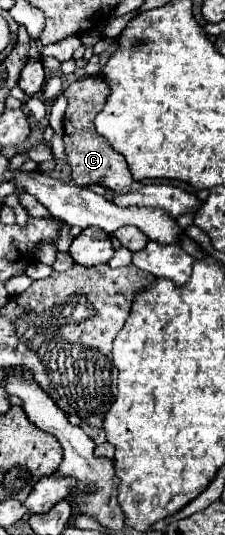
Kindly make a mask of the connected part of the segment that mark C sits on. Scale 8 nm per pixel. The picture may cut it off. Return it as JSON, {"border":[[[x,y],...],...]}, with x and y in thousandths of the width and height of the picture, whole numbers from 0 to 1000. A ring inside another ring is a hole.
{"border":[[[418,140],[418,144],[364,144],[329,155],[311,155],[284,170],[302,185],[302,204],[284,215],[284,282],[293,282],[293,301],[320,316],[320,335],[338,346],[382,350],[418,342],[453,342],[462,350],[498,353],[507,361],[560,361],[587,346],[587,327],[578,316],[551,301],[551,293],[453,256],[436,252],[418,237],[418,219],[453,207],[480,178],[489,178],[489,159],[471,155],[462,144]]]}

